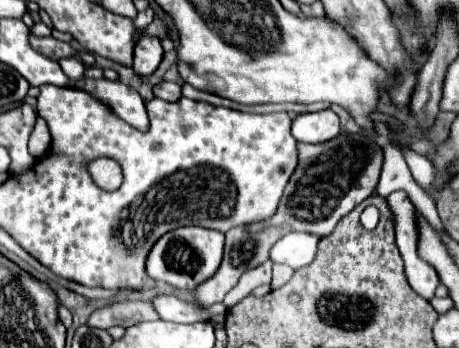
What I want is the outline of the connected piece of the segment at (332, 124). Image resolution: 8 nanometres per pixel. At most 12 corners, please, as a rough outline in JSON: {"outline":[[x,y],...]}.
{"outline":[[332,110],[298,114],[292,136],[320,144],[336,138],[340,118]]}

